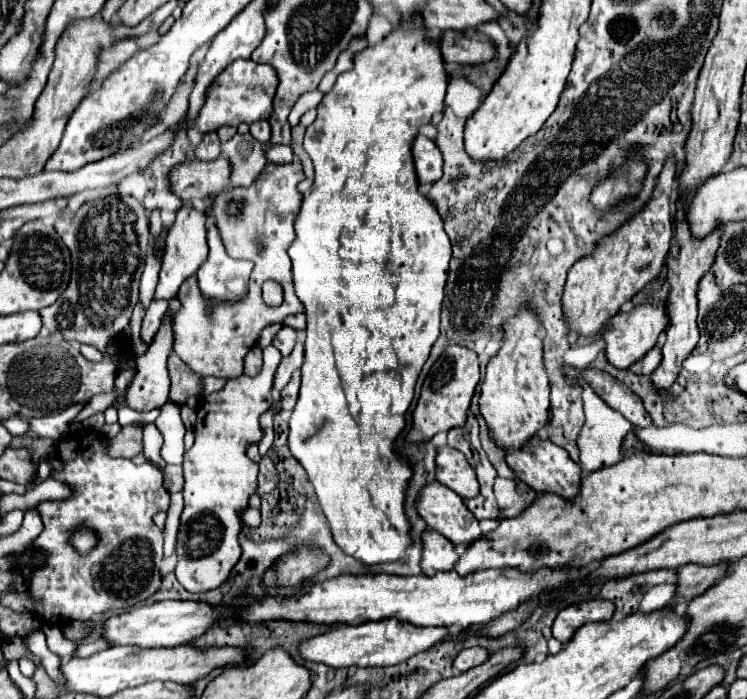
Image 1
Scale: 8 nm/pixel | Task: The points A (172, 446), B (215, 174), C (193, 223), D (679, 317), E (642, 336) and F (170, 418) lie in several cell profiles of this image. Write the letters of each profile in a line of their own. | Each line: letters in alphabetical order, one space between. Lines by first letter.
A F
B
C
D
E

